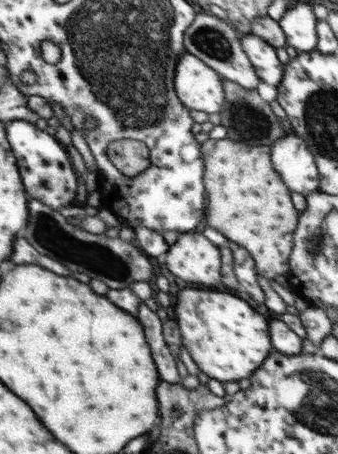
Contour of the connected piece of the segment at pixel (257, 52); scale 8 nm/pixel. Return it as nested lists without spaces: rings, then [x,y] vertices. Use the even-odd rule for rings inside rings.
[[[250,33],[241,37],[240,47],[243,54],[253,65],[253,69],[260,81],[271,87],[281,83],[281,63],[275,57],[275,49],[261,37]]]

